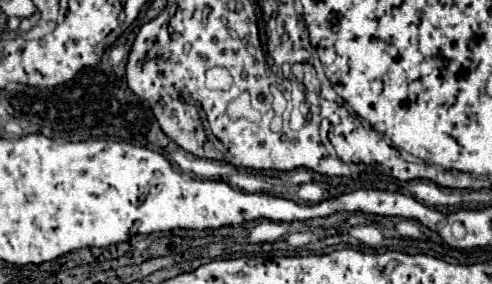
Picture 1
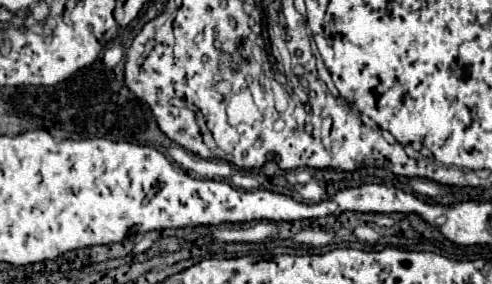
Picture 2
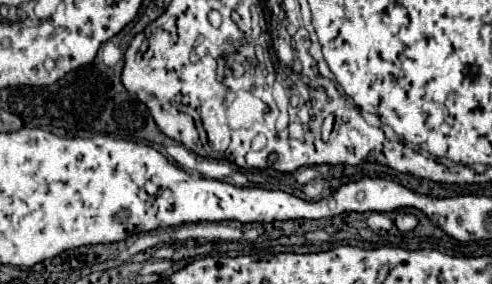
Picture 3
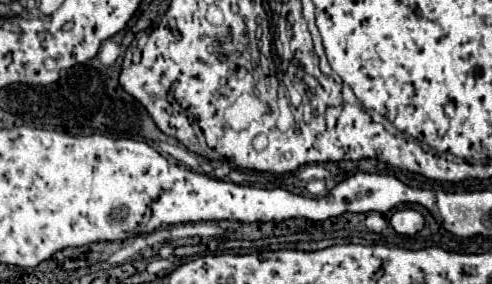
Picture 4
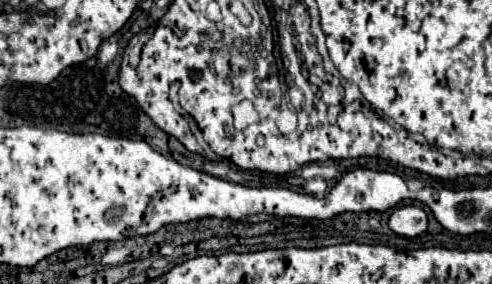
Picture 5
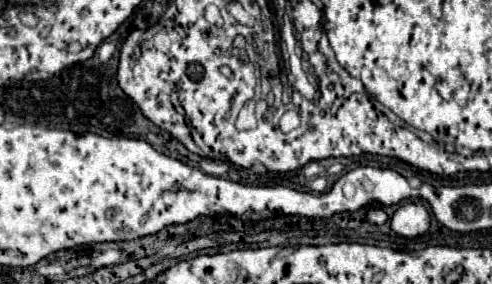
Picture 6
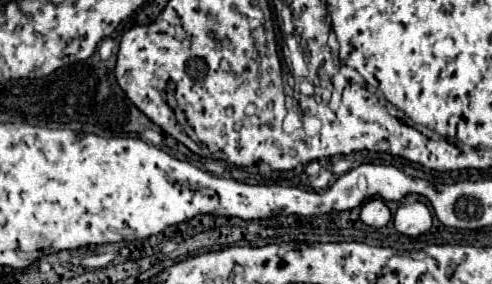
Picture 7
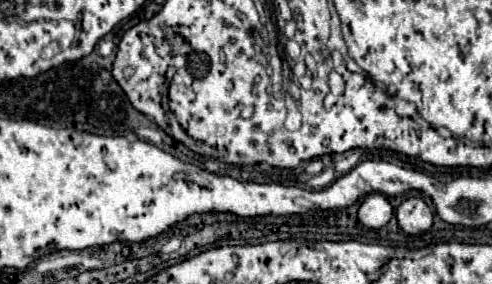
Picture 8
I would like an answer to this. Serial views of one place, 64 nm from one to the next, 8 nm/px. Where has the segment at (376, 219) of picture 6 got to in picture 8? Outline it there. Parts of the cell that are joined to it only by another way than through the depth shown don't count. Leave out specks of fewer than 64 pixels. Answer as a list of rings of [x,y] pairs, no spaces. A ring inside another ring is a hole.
[[[378,192],[368,194],[358,208],[358,220],[368,228],[382,228],[384,224],[390,222],[392,214],[394,212],[388,198]]]

